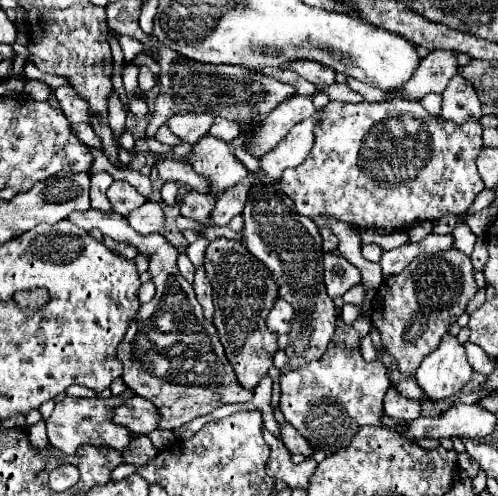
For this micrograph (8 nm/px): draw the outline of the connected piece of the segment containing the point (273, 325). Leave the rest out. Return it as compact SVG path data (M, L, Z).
M276 299L276 303L272 305L272 309L266 317L266 327L276 335L284 335L284 333L288 333L292 315L294 315L292 305L286 303L284 299Z

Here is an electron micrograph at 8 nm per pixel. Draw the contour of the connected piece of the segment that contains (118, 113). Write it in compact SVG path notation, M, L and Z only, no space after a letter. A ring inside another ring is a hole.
M116 91L110 93L108 97L108 119L110 119L110 127L114 131L114 135L118 137L124 129L126 129L126 111L124 111L124 105L120 101L120 95Z

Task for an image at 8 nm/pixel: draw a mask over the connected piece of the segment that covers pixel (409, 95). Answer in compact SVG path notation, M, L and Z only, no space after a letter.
M432 51L420 59L420 65L404 85L392 89L386 95L386 101L392 101L396 97L420 101L428 93L440 95L446 89L448 81L456 75L456 67L458 63L450 51Z

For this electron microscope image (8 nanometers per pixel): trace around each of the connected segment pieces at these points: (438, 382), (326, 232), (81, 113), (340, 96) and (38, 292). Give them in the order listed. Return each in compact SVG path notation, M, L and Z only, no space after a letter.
M444 335L444 339L440 341L440 347L436 351L432 351L432 355L424 357L424 363L418 367L416 371L416 381L420 385L420 389L430 397L430 399L444 399L450 397L454 393L458 393L472 375L472 367L466 359L466 349L462 343L458 343L456 337L452 335Z
M328 227L320 229L320 235L322 235L322 239L324 239L324 243L322 243L324 251L334 251L334 249L338 249L338 237L336 237Z
M70 85L54 89L54 95L70 123L88 123L88 103L84 103L84 99L80 99Z
M334 83L334 85L318 85L318 91L326 93L330 97L330 101L346 101L346 103L360 103L362 95L354 93L348 85L344 83Z
M38 287L38 289L28 289L28 291L18 291L14 293L14 303L22 311L42 311L48 303L48 291Z

